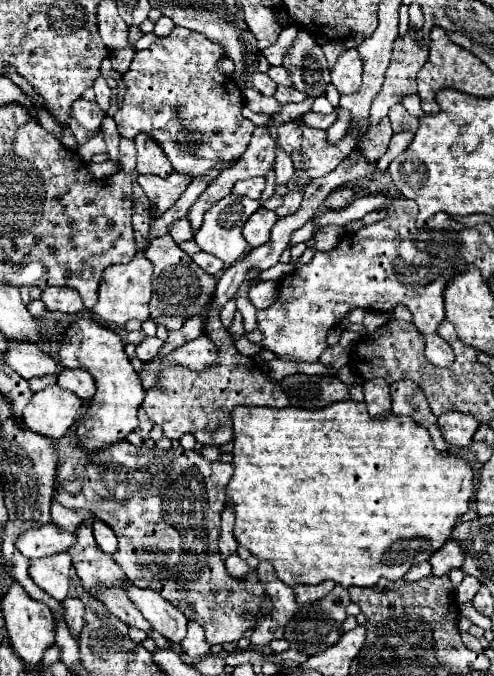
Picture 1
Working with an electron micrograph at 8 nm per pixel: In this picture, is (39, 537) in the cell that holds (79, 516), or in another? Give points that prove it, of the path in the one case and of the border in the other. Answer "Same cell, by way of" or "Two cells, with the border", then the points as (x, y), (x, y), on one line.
Two cells, with the border (52, 521), (53, 523), (56, 523), (58, 526), (60, 526), (61, 529), (69, 530), (76, 533)

